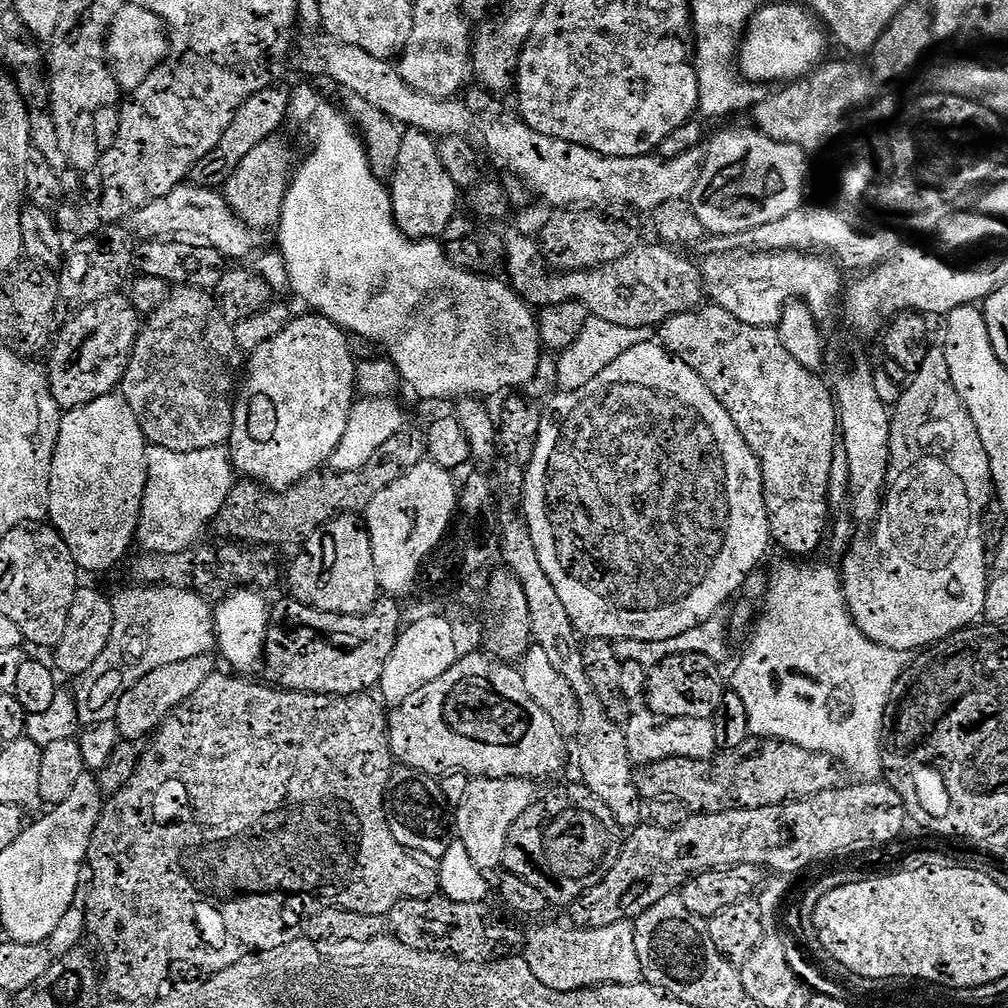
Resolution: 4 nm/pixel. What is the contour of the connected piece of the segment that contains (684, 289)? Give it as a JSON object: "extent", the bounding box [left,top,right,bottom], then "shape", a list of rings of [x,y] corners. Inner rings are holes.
{"extent":[503,236,706,329],"shape":[[[512,236],[503,241],[503,247],[508,253],[507,271],[512,271],[510,287],[524,299],[524,303],[535,306],[537,309],[549,308],[567,300],[576,300],[588,307],[589,313],[602,322],[614,322],[614,326],[630,326],[631,328],[655,329],[664,320],[683,312],[695,312],[705,303],[706,295],[701,269],[684,256],[679,256],[679,251],[665,246],[663,243],[641,243],[632,248],[630,254],[618,258],[614,262],[596,268],[582,269],[578,272],[560,272],[550,270],[544,258],[541,245],[531,240],[528,236]]]}

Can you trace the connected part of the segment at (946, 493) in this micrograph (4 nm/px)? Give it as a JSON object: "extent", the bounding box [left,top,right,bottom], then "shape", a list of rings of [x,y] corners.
{"extent":[842,351,994,654],"shape":[[[929,351],[926,362],[922,362],[922,366],[914,373],[911,380],[912,385],[903,389],[900,401],[891,413],[888,482],[884,493],[884,503],[880,506],[880,517],[875,524],[871,525],[869,532],[872,533],[869,536],[864,536],[861,540],[853,542],[852,549],[849,550],[848,557],[844,560],[844,568],[842,567],[844,597],[858,630],[862,630],[862,634],[866,634],[866,638],[870,638],[870,642],[878,642],[878,646],[886,646],[890,650],[909,654],[915,653],[917,650],[927,650],[932,645],[975,625],[983,617],[990,581],[990,573],[988,574],[990,552],[988,556],[988,548],[984,545],[984,515],[988,512],[988,503],[993,503],[994,500],[992,471],[990,470],[990,458],[986,454],[986,446],[982,446],[982,438],[978,434],[978,426],[974,426],[974,418],[970,418],[958,390],[954,390],[954,386],[950,383],[950,366],[946,366],[943,351]]]}

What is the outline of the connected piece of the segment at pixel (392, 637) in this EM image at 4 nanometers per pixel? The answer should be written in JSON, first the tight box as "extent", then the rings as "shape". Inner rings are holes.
{"extent":[268,598,402,696],"shape":[[[295,598],[280,600],[271,605],[271,624],[268,632],[284,632],[292,634],[298,630],[308,630],[310,626],[330,628],[328,634],[332,638],[322,638],[328,646],[334,650],[342,650],[342,664],[346,670],[346,676],[342,674],[342,688],[346,682],[344,696],[352,696],[352,686],[357,688],[361,694],[375,689],[382,678],[382,670],[386,670],[386,662],[396,645],[396,639],[400,637],[402,623],[400,624],[400,608],[395,599],[384,598],[377,602],[365,616],[339,616],[329,612],[319,612],[316,608],[306,606],[302,601]]]}

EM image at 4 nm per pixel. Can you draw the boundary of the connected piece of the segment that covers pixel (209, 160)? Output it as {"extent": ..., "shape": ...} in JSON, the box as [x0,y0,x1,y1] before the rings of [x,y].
{"extent":[191,86,290,188],"shape":[[[273,86],[254,94],[234,114],[234,122],[230,122],[230,130],[222,134],[222,142],[206,158],[202,158],[192,167],[191,183],[196,184],[199,188],[215,188],[228,183],[229,178],[238,170],[242,158],[254,150],[254,146],[262,146],[264,140],[273,139],[276,132],[284,124],[284,119],[290,116],[290,96],[287,91],[283,92],[280,86]]]}

